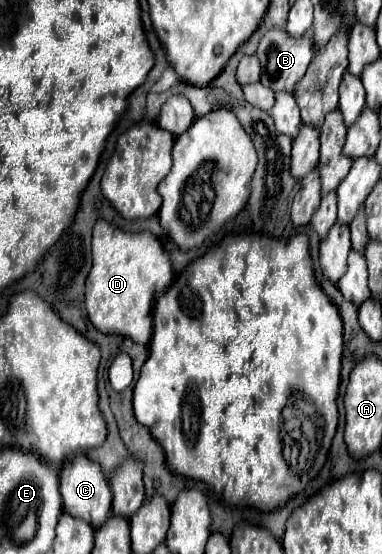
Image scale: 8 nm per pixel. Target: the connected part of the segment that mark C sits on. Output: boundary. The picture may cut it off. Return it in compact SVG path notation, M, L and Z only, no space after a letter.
M78 455L62 467L60 493L64 501L64 511L68 511L70 515L76 515L78 519L84 519L94 529L102 527L112 517L112 493L106 483L106 477L100 465L90 461L86 455Z

